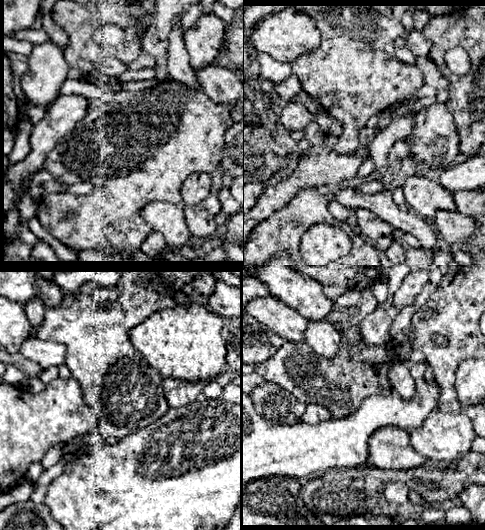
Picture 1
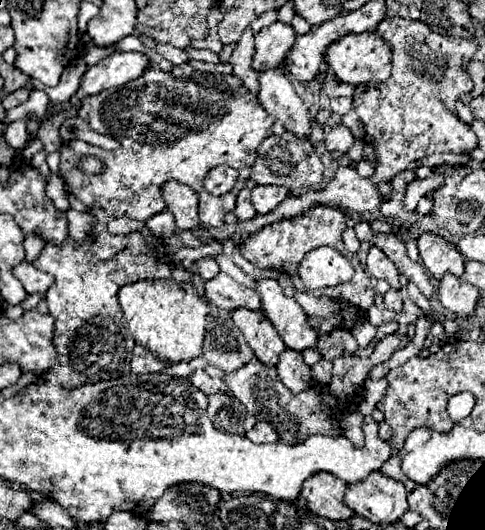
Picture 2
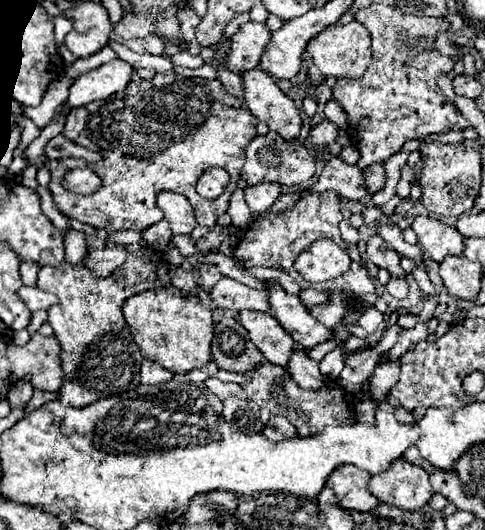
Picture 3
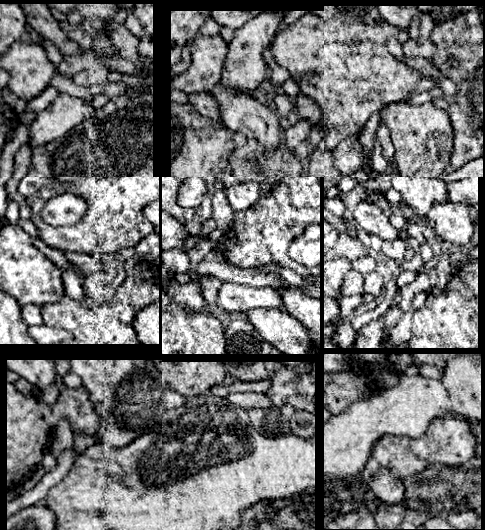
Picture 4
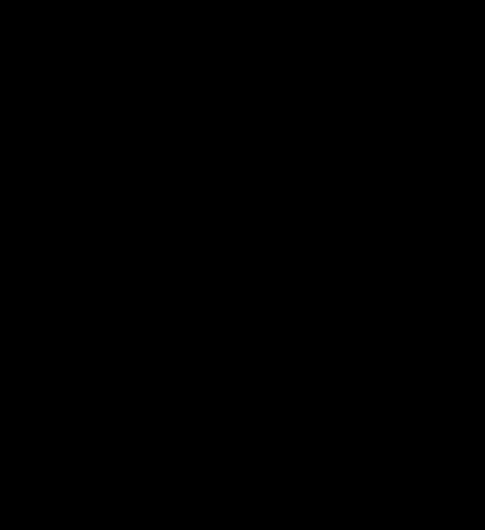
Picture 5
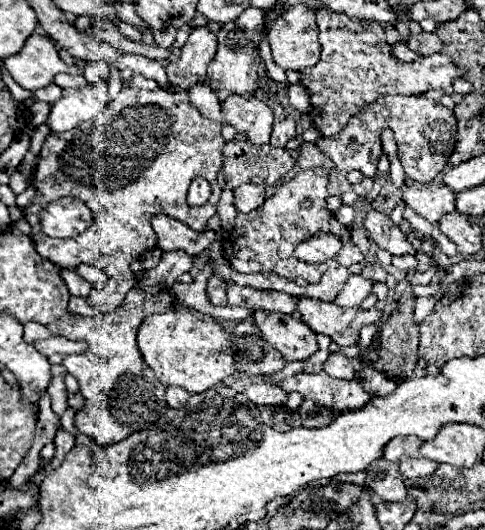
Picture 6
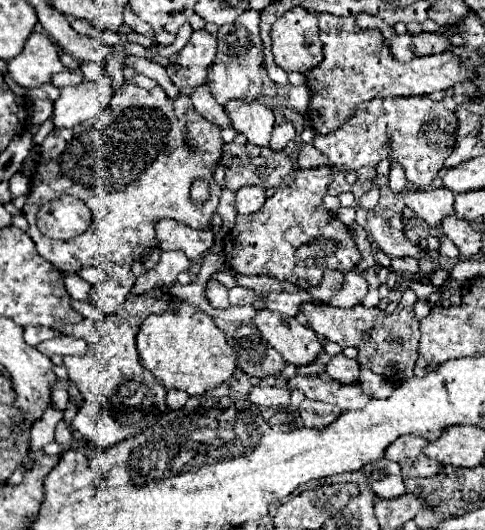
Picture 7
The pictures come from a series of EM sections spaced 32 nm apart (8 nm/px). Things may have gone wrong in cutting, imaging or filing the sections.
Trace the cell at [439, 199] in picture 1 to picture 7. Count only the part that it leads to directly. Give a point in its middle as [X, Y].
[433, 205]

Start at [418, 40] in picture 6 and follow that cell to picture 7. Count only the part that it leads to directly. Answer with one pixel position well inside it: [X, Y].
[426, 44]

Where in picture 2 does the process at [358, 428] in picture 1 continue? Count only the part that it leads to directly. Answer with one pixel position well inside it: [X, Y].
[98, 448]

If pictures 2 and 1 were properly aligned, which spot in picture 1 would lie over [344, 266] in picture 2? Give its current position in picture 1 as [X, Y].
[340, 239]

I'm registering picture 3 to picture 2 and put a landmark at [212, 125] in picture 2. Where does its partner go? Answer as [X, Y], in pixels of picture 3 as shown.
[198, 129]

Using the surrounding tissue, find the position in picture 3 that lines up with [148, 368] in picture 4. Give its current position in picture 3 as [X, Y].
[122, 337]

